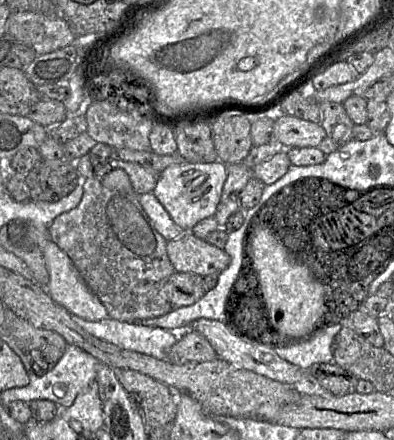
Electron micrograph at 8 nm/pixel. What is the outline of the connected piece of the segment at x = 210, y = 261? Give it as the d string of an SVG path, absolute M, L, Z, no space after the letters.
M183 232L178 238L168 241L166 249L176 272L200 276L220 274L231 262L224 249L209 244L191 232Z

